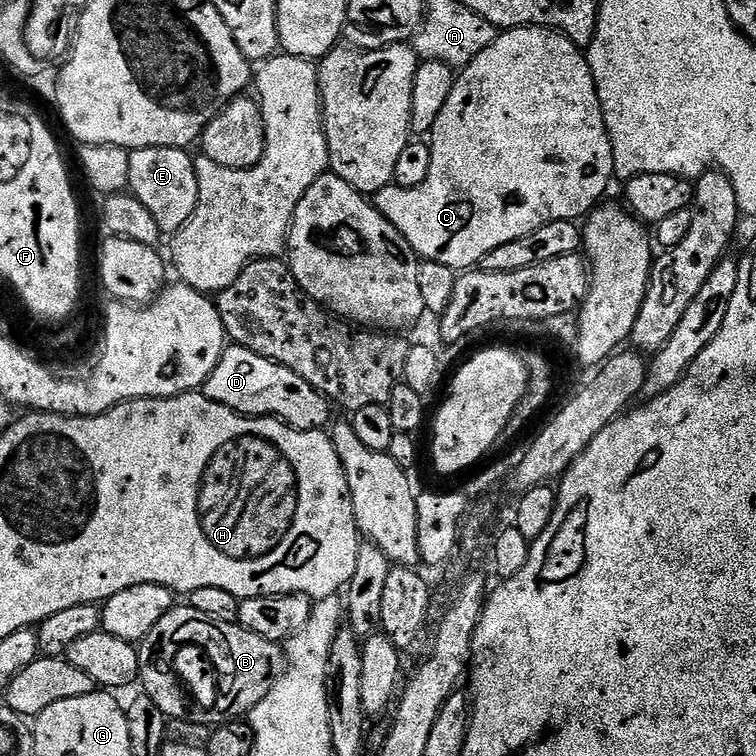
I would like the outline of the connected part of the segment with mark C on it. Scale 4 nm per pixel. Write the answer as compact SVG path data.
M550 28L501 31L493 44L465 64L438 122L434 122L430 143L432 157L426 182L413 188L378 190L374 203L421 260L442 262L442 266L457 270L475 269L490 250L526 238L550 222L576 222L587 217L605 199L604 191L614 180L612 143L588 57L574 42Z

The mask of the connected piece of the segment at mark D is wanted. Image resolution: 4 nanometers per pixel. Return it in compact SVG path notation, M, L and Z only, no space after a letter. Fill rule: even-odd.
M232 342L225 347L218 366L214 366L202 391L206 398L241 412L243 416L271 416L273 420L280 420L303 432L324 430L330 424L330 401L327 396L310 386L310 382L298 378L294 370L267 360L243 344Z

